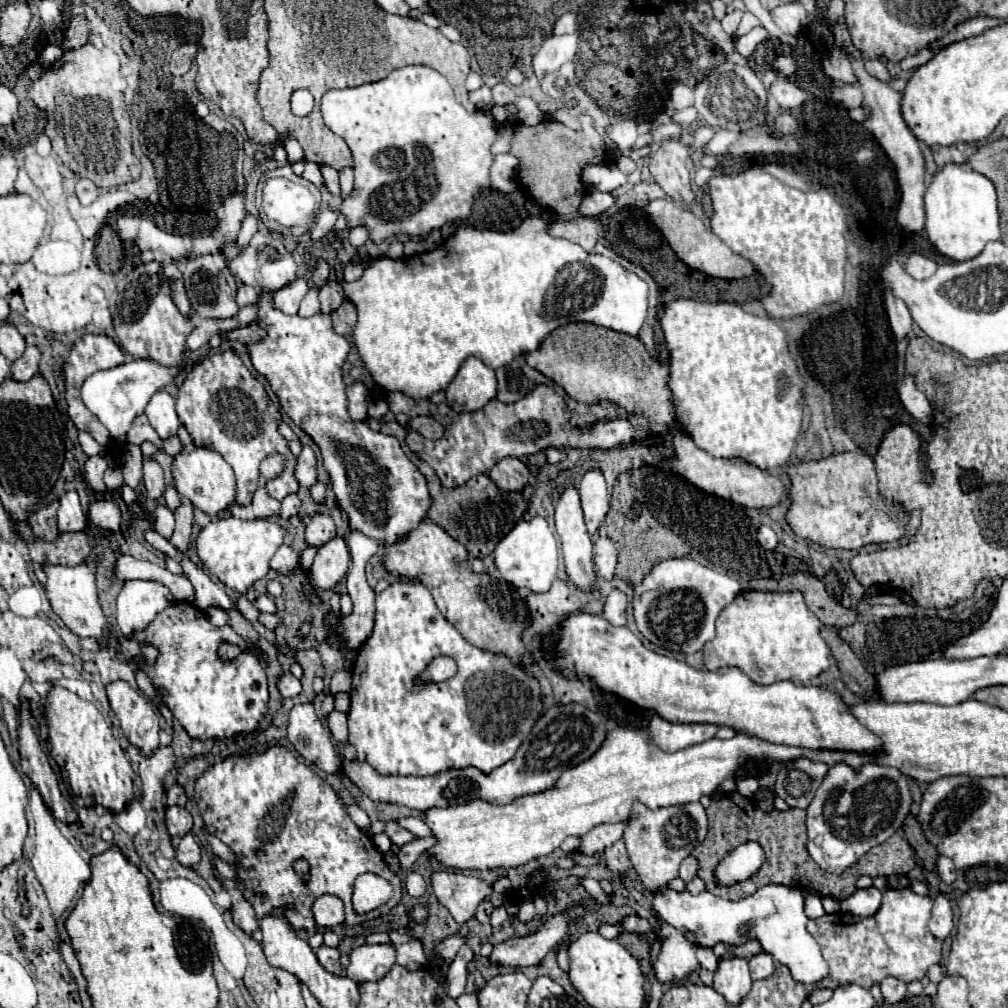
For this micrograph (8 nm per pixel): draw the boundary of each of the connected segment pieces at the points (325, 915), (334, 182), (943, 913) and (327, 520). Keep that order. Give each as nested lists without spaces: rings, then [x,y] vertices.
[[[324,894],[314,902],[314,918],[318,926],[334,928],[344,922],[344,904],[334,894]]]
[[[322,166],[322,174],[324,174],[326,188],[328,188],[332,194],[340,194],[340,184],[338,184],[338,170],[334,170],[332,166]]]
[[[936,896],[934,908],[932,908],[932,920],[930,920],[930,932],[938,940],[946,940],[952,932],[952,908],[946,896]]]
[[[316,514],[306,528],[306,542],[310,546],[322,546],[336,536],[336,526],[330,514]]]

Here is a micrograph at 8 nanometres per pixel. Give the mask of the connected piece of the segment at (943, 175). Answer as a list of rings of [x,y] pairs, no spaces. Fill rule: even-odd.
[[[944,164],[924,194],[926,234],[940,254],[962,262],[978,256],[992,240],[1000,240],[996,190],[990,178],[974,172],[970,164]]]

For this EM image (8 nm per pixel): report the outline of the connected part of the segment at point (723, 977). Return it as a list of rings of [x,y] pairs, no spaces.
[[[720,958],[714,972],[714,988],[730,1004],[738,1004],[750,992],[752,980],[746,958]]]

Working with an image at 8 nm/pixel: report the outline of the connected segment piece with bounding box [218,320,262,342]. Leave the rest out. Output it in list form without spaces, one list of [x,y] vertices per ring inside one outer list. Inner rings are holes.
[[[254,320],[242,328],[234,328],[228,332],[218,332],[222,338],[230,338],[230,340],[238,340],[238,342],[258,342],[258,338],[262,338],[262,326],[254,326]]]

